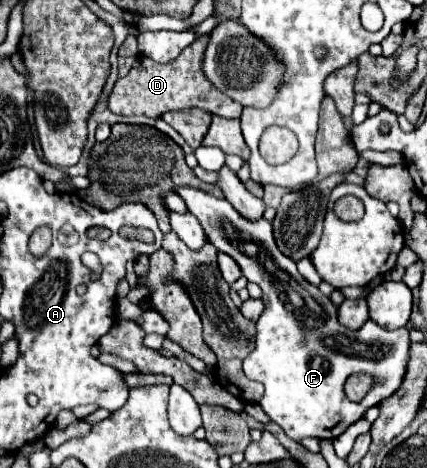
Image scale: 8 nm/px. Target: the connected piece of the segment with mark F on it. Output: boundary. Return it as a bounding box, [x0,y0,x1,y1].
[174,187,410,441]

